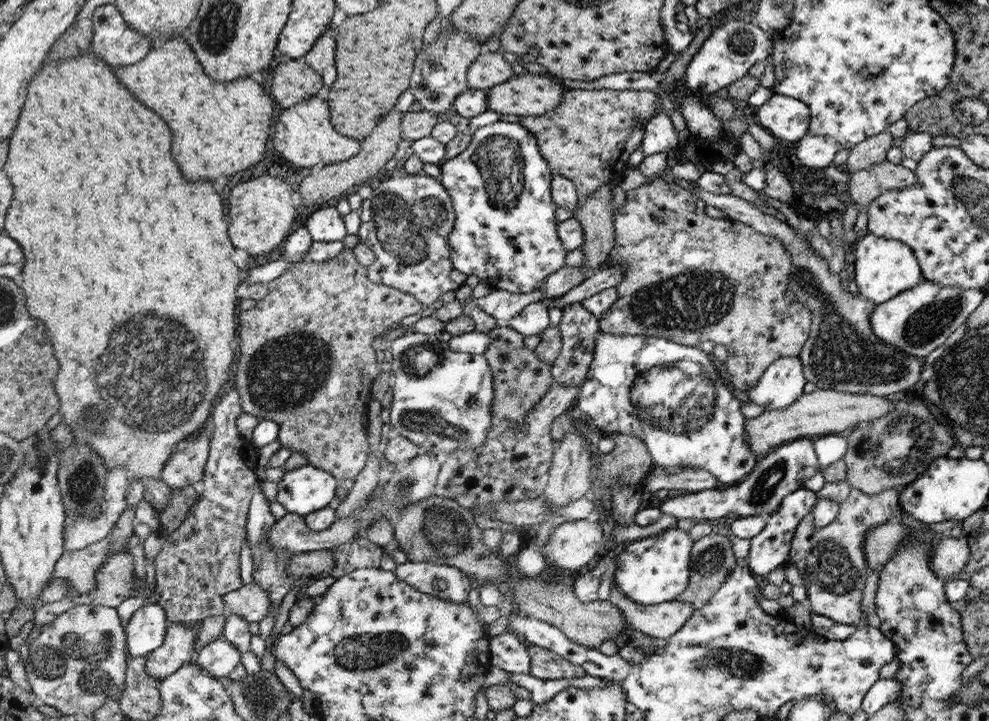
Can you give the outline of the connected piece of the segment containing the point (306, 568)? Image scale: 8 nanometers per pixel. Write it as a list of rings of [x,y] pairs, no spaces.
[[[330,549],[292,554],[287,565],[287,572],[294,576],[315,576],[334,570],[334,557]]]

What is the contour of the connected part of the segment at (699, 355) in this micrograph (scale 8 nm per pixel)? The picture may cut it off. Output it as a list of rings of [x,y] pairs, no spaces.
[[[601,329],[595,336],[595,348],[589,374],[574,405],[579,413],[588,414],[600,430],[638,437],[649,444],[653,464],[664,468],[702,469],[716,476],[719,486],[744,481],[757,466],[752,448],[749,448],[749,433],[745,432],[748,418],[740,411],[742,402],[736,400],[732,392],[724,392],[720,374],[708,363],[709,357],[698,345],[676,344],[657,336],[617,335]]]

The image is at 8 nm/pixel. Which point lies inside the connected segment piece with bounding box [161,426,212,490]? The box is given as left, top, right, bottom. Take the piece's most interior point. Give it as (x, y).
(184, 467)

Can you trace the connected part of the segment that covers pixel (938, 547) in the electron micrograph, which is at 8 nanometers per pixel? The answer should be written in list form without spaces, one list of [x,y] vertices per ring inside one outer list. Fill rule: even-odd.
[[[944,537],[938,544],[934,544],[933,572],[943,580],[952,574],[958,574],[968,564],[971,554],[970,542],[963,537]]]

